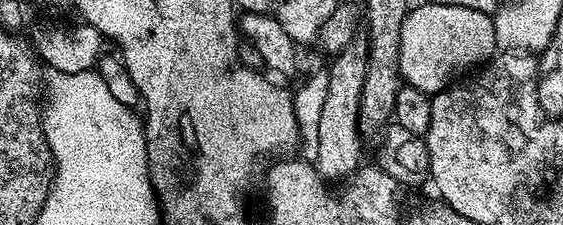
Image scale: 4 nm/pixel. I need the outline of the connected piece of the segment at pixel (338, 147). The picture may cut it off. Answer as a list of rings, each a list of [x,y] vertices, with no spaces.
[[[353,40],[349,47],[334,54],[332,61],[335,62],[330,63],[328,68],[329,89],[318,126],[317,157],[313,164],[320,175],[331,183],[350,178],[361,165],[359,151],[365,141],[359,129],[359,104],[362,88],[365,86],[367,53],[366,40]]]

